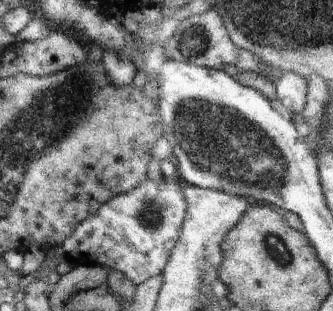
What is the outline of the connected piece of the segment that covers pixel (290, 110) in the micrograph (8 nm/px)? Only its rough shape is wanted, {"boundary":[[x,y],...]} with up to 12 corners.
{"boundary":[[282,72],[276,78],[276,105],[290,118],[307,101],[307,80]]}

